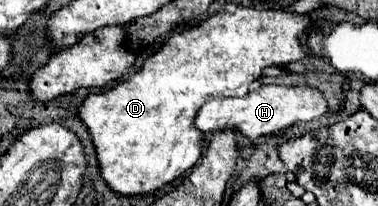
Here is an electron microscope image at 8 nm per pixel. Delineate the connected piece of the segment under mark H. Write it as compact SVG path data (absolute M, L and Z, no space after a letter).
M262 85L258 91L250 91L244 97L228 97L214 99L200 107L196 113L196 129L202 133L208 131L240 131L248 139L256 139L262 135L278 133L290 127L296 121L312 121L328 111L328 103L320 91L314 87L280 87L280 85Z

